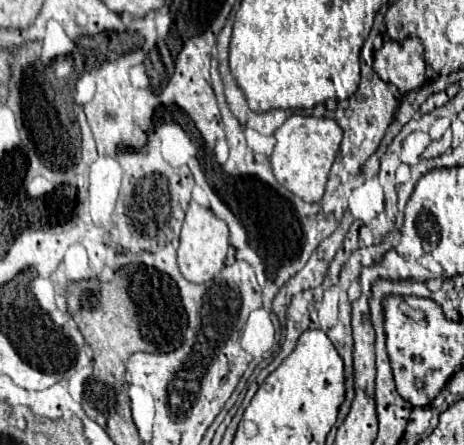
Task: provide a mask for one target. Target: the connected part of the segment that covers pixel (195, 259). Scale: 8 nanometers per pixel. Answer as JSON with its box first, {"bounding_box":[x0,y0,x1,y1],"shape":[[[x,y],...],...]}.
{"bounding_box":[178,201,230,283],"shape":[[[190,201],[186,211],[182,233],[180,233],[180,247],[178,247],[178,267],[182,275],[192,283],[204,283],[220,273],[226,261],[230,241],[228,241],[228,227],[224,221],[214,217],[214,213],[196,201]]]}

